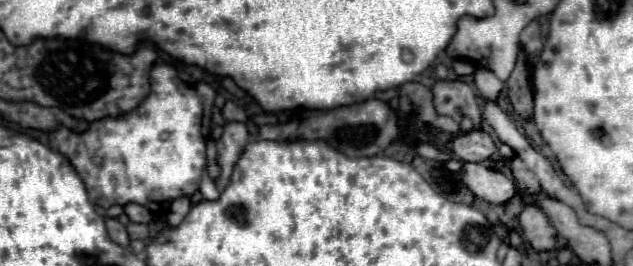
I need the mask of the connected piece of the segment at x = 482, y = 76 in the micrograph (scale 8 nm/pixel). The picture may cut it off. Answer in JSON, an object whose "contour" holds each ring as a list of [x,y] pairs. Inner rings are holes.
{"contour":[[[476,70],[474,74],[474,82],[476,82],[476,88],[478,92],[486,98],[486,100],[496,100],[498,98],[498,92],[502,90],[502,82],[496,78],[496,74],[492,74],[490,70]]]}

